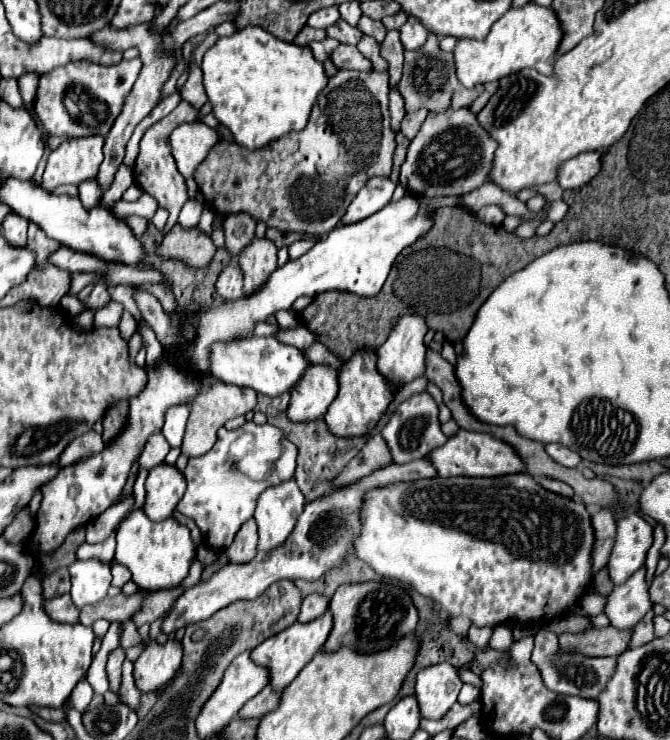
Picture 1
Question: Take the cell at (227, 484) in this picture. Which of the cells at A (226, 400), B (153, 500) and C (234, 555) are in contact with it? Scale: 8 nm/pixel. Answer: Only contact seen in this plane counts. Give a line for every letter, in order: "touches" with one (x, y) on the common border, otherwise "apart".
A: touches (211, 446)
B: touches (184, 491)
C: touches (236, 533)

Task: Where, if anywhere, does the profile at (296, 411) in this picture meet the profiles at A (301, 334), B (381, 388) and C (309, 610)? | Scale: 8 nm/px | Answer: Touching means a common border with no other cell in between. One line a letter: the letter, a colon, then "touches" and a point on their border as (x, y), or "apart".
A: apart
B: touches (336, 395)
C: apart

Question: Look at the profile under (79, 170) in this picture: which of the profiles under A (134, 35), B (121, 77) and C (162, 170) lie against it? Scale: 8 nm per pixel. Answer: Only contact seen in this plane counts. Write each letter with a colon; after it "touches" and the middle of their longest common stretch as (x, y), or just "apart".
A: touches (102, 157)
B: touches (87, 136)
C: apart

